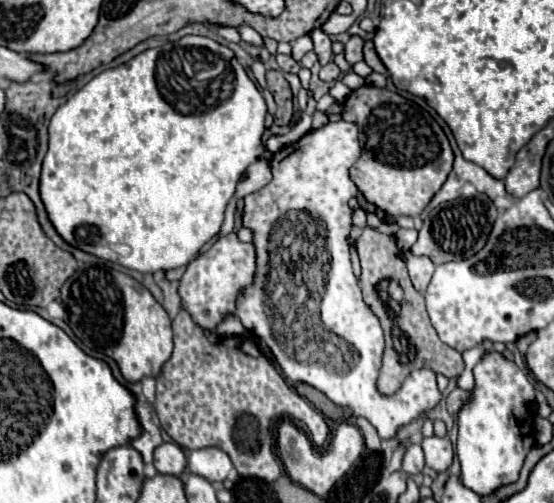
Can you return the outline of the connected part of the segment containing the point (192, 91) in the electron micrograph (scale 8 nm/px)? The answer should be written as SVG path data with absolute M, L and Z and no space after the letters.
M188 35L182 37L180 41L166 43L156 49L148 49L116 69L102 71L88 85L76 91L64 105L60 105L50 121L48 127L50 147L44 157L42 175L40 175L40 199L44 203L48 219L68 245L84 253L96 255L100 259L120 263L126 269L134 269L140 273L156 273L156 271L182 267L202 249L204 243L208 243L220 231L226 205L234 197L236 183L240 181L244 169L264 155L264 147L260 141L264 131L264 115L266 115L266 101L256 89L256 85L250 81L250 77L246 75L244 67L236 61L234 53L228 47L208 37Z

